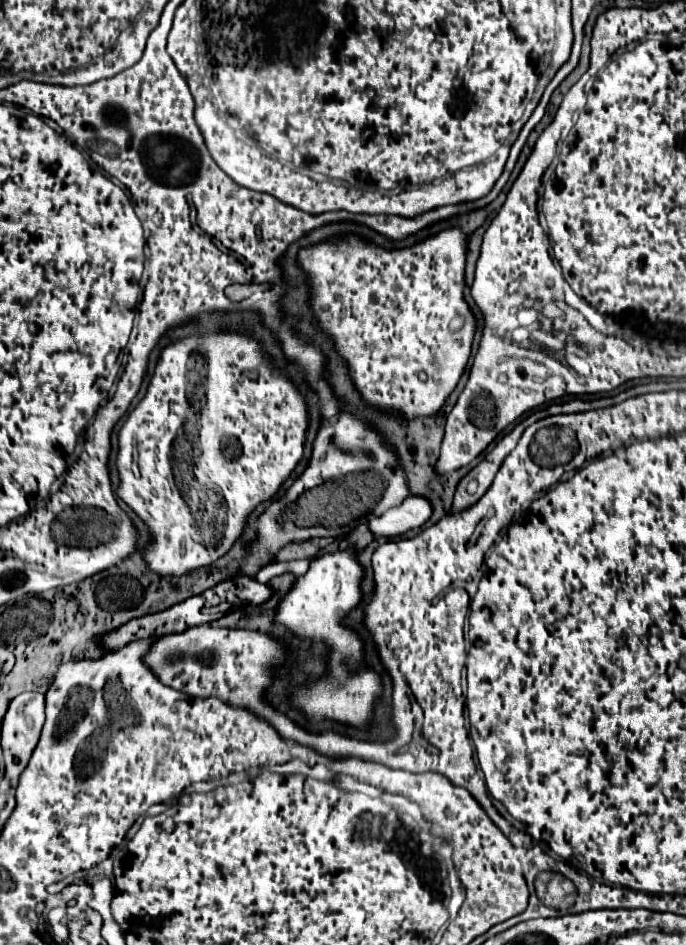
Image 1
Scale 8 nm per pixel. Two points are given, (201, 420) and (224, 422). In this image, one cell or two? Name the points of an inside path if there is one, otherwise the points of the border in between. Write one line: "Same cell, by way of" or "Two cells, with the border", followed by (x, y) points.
Same cell, by way of (211, 413)

